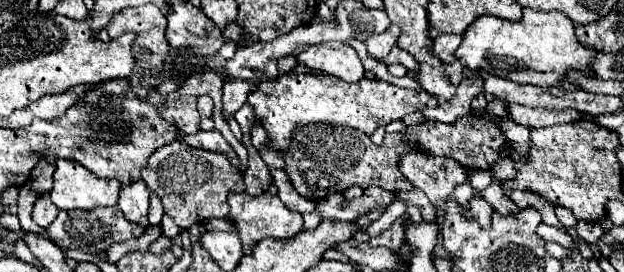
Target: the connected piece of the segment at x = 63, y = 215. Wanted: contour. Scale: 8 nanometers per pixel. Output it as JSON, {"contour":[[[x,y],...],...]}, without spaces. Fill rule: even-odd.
{"contour":[[[96,207],[92,211],[82,211],[80,209],[80,225],[74,225],[78,217],[74,215],[74,211],[60,211],[56,221],[46,229],[48,237],[64,251],[68,249],[80,249],[84,253],[98,253],[98,251],[106,251],[112,243],[120,243],[132,237],[140,237],[144,229],[140,229],[138,225],[132,225],[130,221],[126,221],[126,217],[120,213],[118,207]]]}

